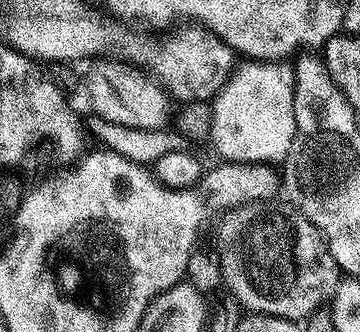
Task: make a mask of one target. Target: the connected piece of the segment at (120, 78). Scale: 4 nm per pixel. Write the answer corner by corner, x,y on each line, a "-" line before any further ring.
101,58
89,72
85,80
85,92
89,95
89,104
94,113
107,122
117,123
119,126
138,128
139,130
155,130
164,128
170,123
170,97
164,88
148,71
140,67
132,68
121,60

